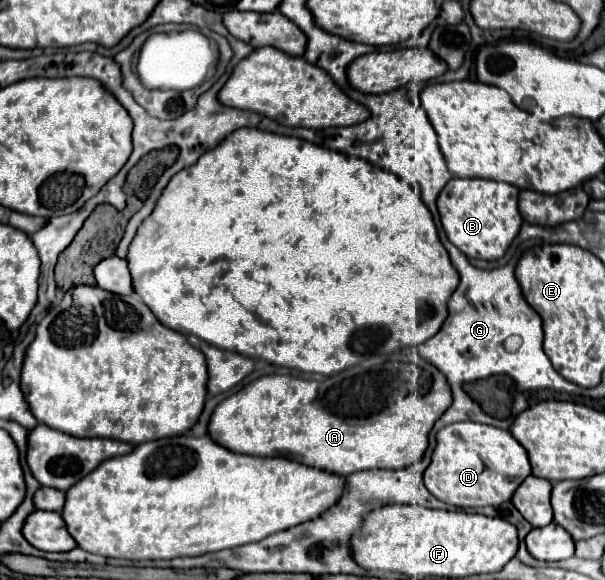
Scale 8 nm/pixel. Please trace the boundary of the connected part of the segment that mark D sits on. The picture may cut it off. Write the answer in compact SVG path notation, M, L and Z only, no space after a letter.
M473 421L451 423L437 431L437 445L431 463L425 469L425 487L437 499L453 507L483 507L509 501L519 483L531 475L527 451L513 439L509 431L481 425Z

